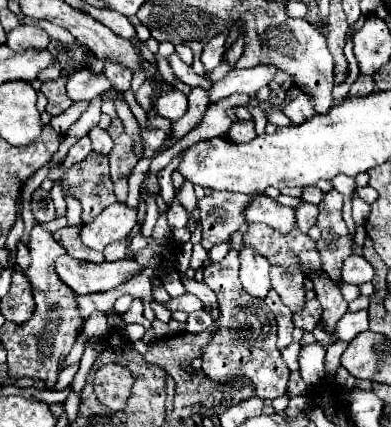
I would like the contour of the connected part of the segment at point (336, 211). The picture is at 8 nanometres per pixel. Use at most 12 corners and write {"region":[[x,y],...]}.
{"region":[[342,194],[318,204],[316,242],[322,270],[340,284],[342,262],[354,254],[342,218]]}

